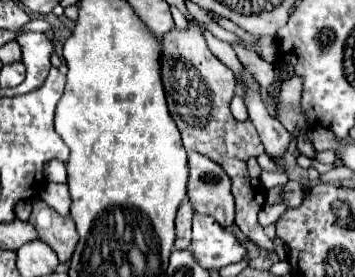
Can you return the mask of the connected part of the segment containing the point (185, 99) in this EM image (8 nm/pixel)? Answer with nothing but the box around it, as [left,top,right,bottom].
[161,22,275,252]

